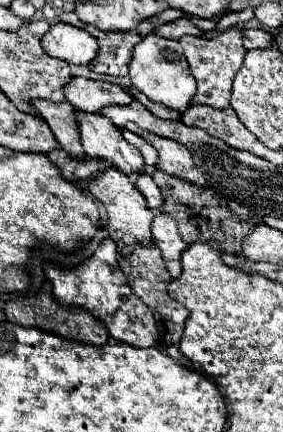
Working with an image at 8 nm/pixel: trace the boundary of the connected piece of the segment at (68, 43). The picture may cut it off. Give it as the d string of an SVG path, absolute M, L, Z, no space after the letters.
M53 23L41 45L47 55L75 65L89 65L99 51L99 43L91 33L65 23Z

